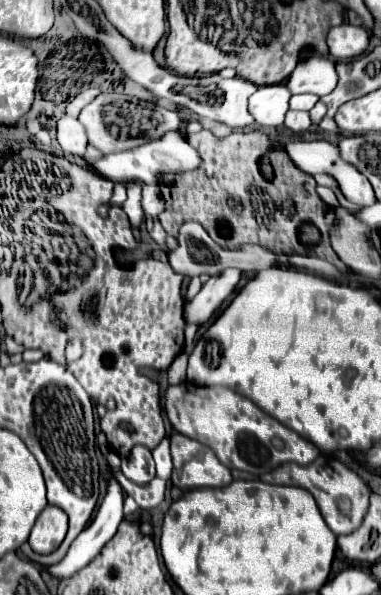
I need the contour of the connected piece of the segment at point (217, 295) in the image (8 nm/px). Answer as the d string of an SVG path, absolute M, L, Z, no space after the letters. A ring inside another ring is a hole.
M227 269L217 277L211 277L201 291L185 303L185 319L187 323L203 325L211 319L211 315L221 307L221 303L233 293L235 285L239 283L241 271L239 269Z

